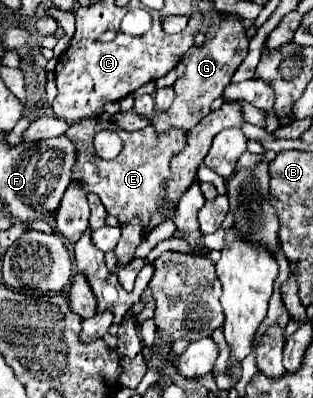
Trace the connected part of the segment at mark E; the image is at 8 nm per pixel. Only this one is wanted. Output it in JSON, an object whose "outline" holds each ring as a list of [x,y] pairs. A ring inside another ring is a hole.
{"outline":[[[84,118],[66,130],[66,136],[74,140],[76,152],[78,152],[72,180],[80,180],[88,194],[90,192],[98,194],[102,204],[106,206],[106,212],[116,216],[120,224],[128,224],[132,216],[134,218],[138,216],[146,232],[152,212],[160,212],[162,206],[166,204],[164,188],[166,188],[166,180],[172,178],[170,160],[172,156],[180,154],[186,148],[186,132],[182,128],[170,128],[168,132],[156,132],[152,126],[138,130],[138,132],[126,132],[116,126],[108,126],[118,132],[124,148],[114,160],[102,160],[94,152],[94,134],[102,128],[106,126],[100,124],[96,118]]]}

